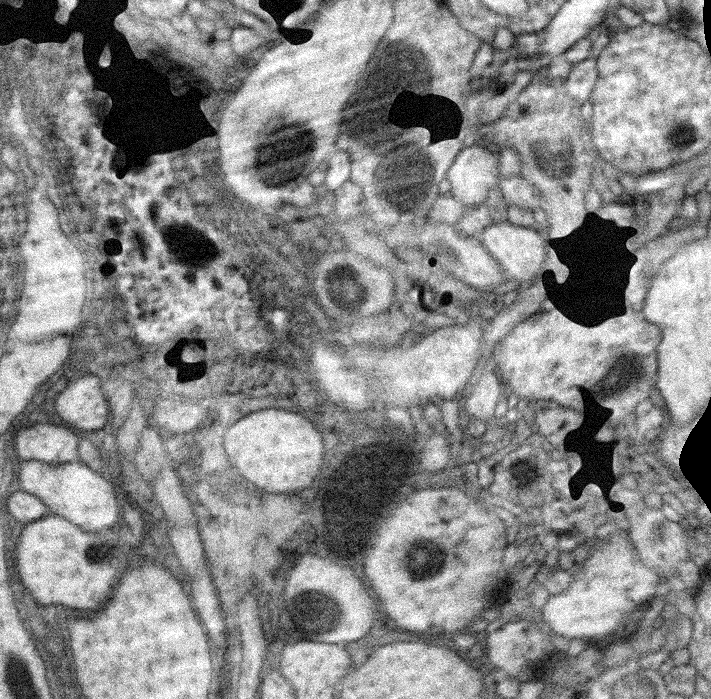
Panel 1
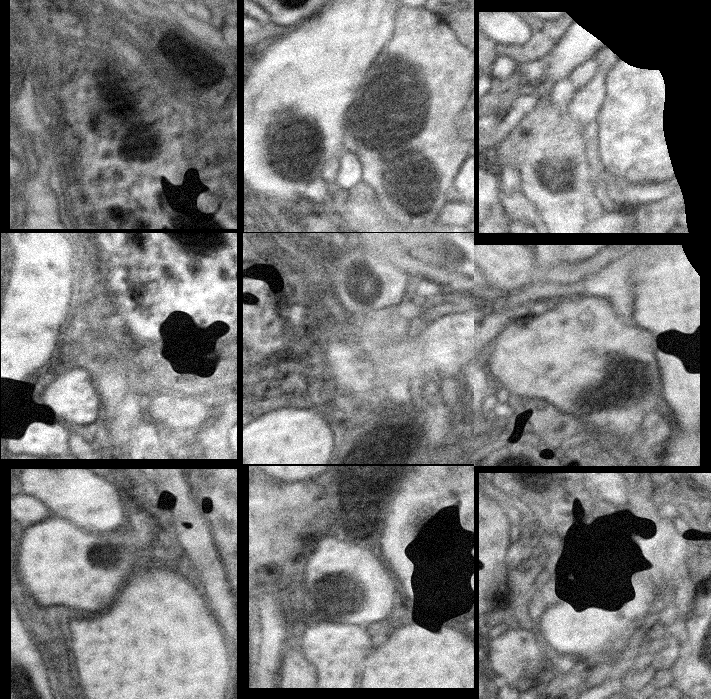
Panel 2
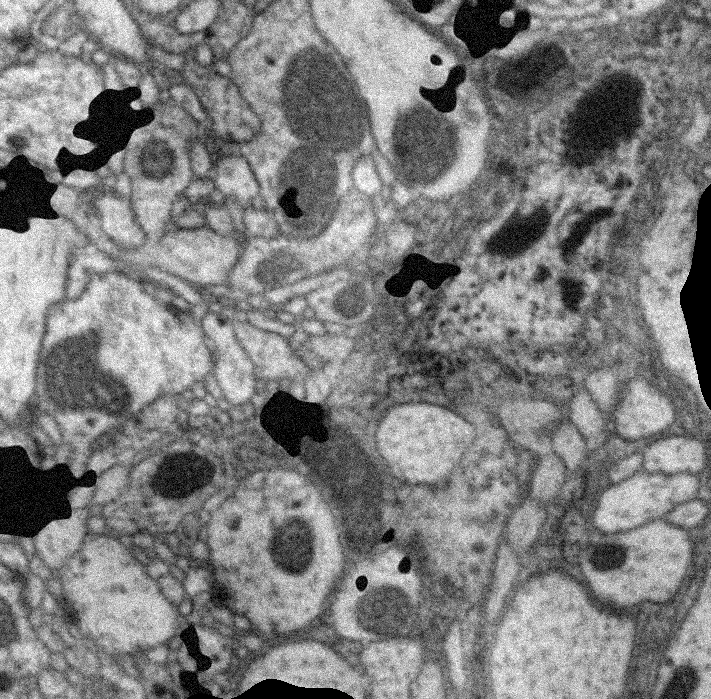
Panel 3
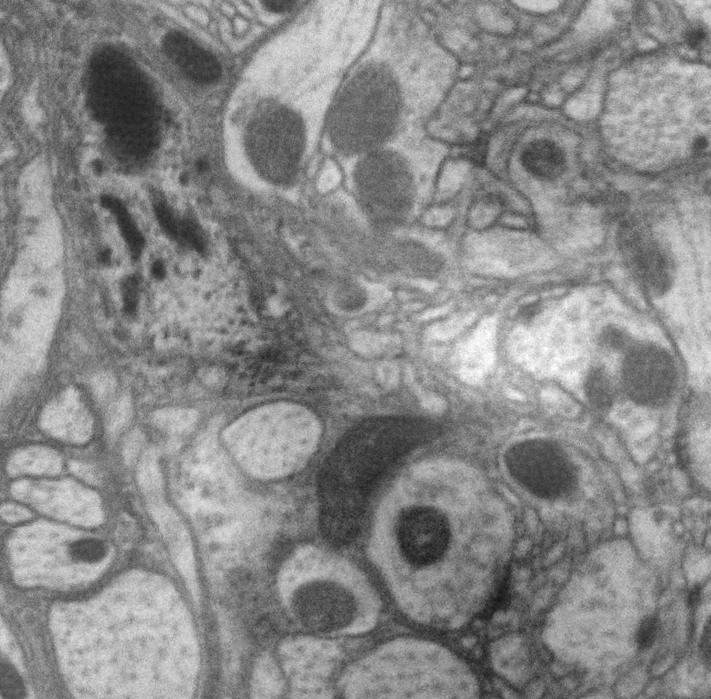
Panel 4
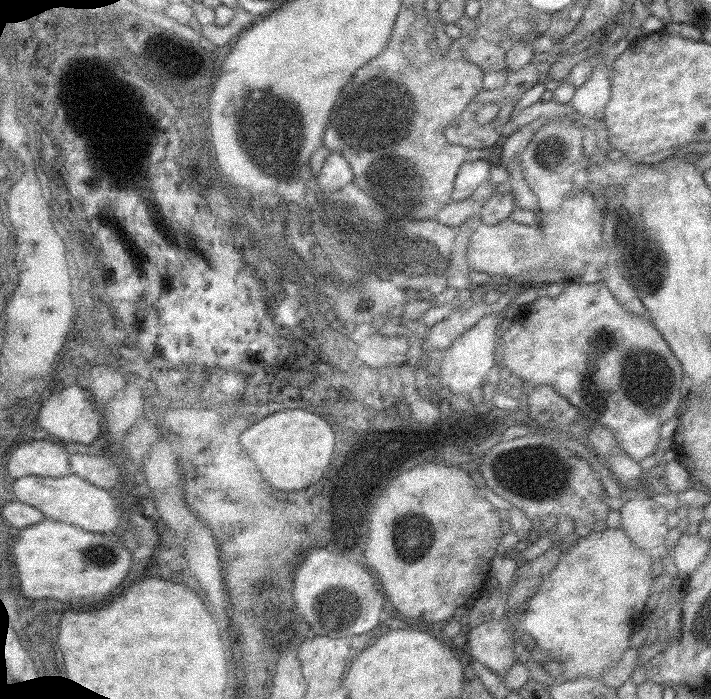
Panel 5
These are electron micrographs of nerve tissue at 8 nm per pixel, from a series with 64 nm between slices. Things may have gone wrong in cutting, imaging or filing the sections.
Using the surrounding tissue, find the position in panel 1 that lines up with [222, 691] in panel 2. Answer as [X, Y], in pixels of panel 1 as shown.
[206, 693]

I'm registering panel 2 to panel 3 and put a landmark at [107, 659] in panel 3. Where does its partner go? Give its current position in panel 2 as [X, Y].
[612, 674]

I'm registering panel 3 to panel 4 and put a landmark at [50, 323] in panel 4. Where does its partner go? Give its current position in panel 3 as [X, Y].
[655, 322]

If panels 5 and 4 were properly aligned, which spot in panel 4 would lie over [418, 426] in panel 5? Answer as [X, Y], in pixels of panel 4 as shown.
[424, 412]

